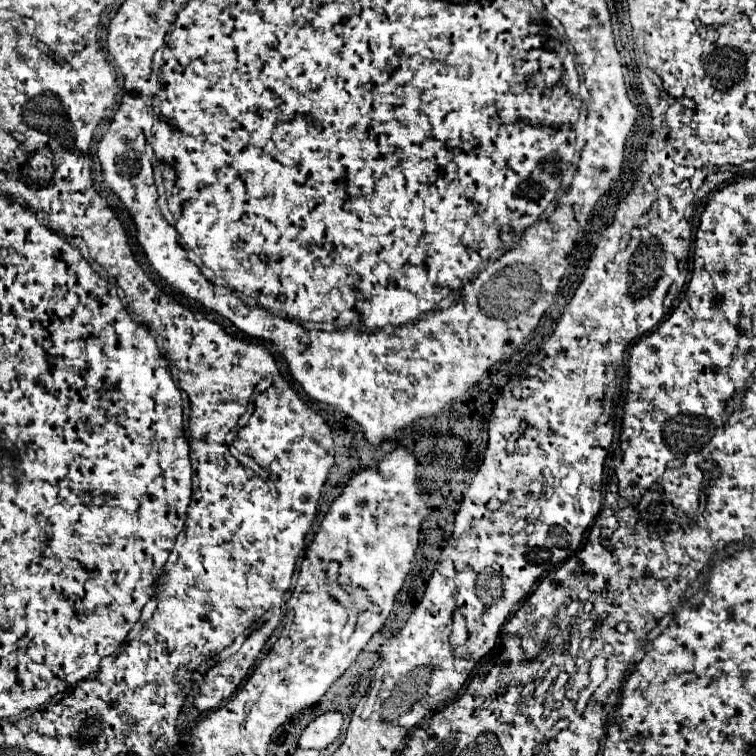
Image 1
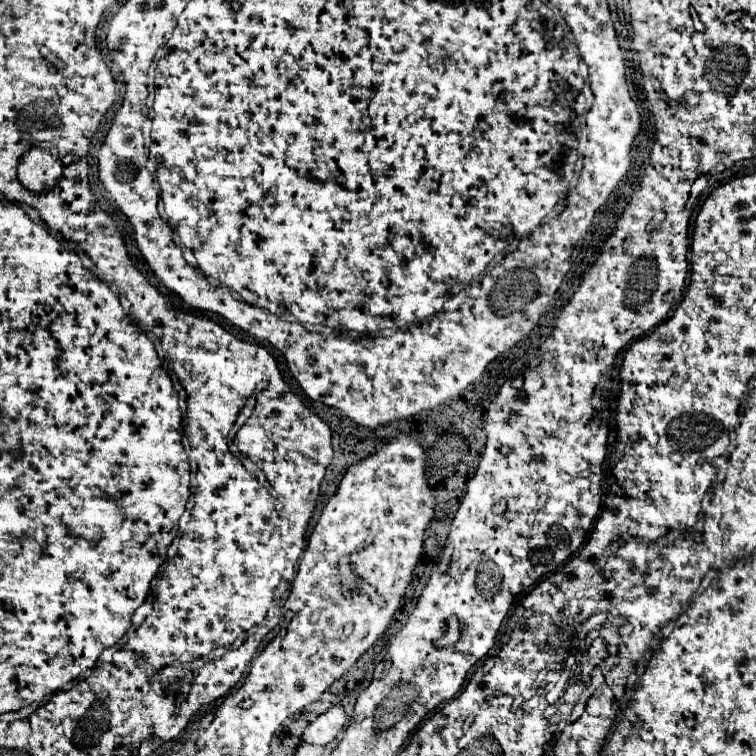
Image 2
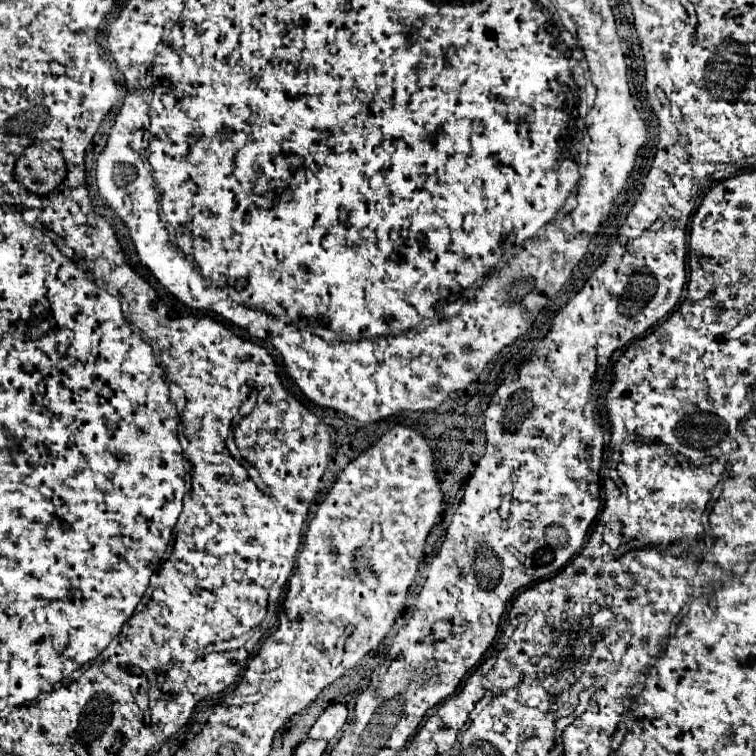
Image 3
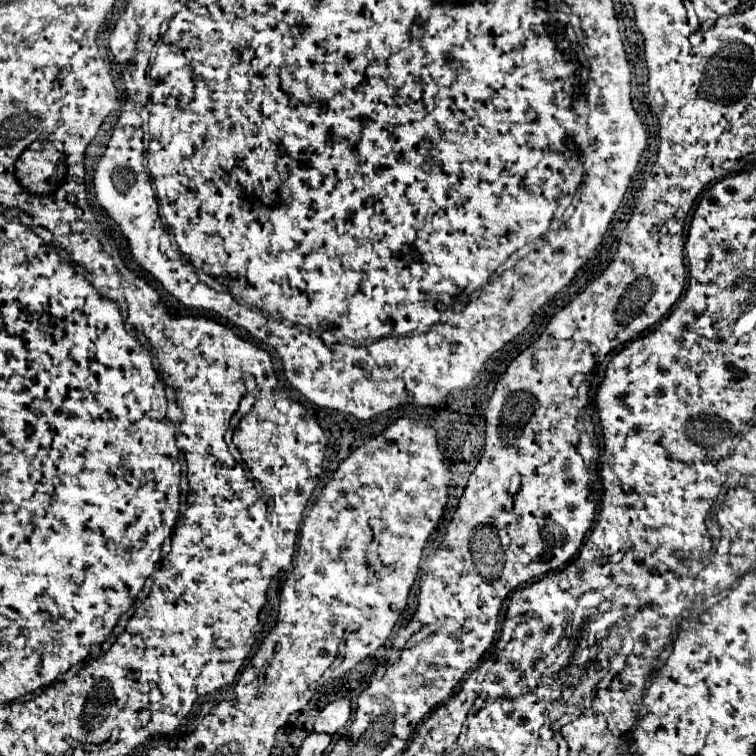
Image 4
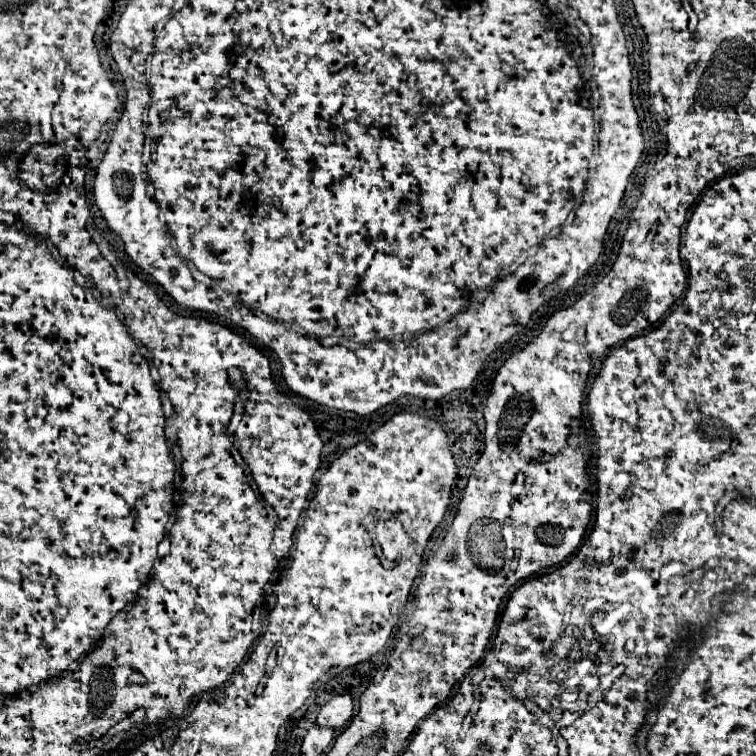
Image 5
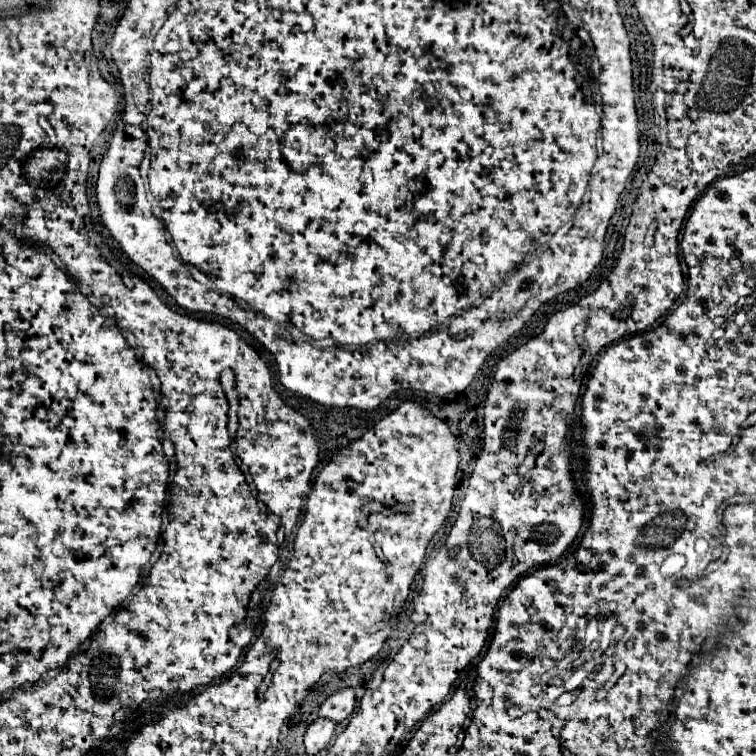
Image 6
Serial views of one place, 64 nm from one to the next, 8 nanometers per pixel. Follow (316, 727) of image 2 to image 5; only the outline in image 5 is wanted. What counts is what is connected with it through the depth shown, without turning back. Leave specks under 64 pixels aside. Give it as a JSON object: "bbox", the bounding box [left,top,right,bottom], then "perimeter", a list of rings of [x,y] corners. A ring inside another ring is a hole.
{"bbox":[316,694,354,728],"perimeter":[[[338,694],[338,696],[330,698],[330,700],[322,706],[322,710],[320,710],[316,722],[318,722],[320,726],[340,728],[340,726],[348,724],[352,716],[354,716],[354,700],[352,700],[352,696],[350,696],[350,694]]]}

